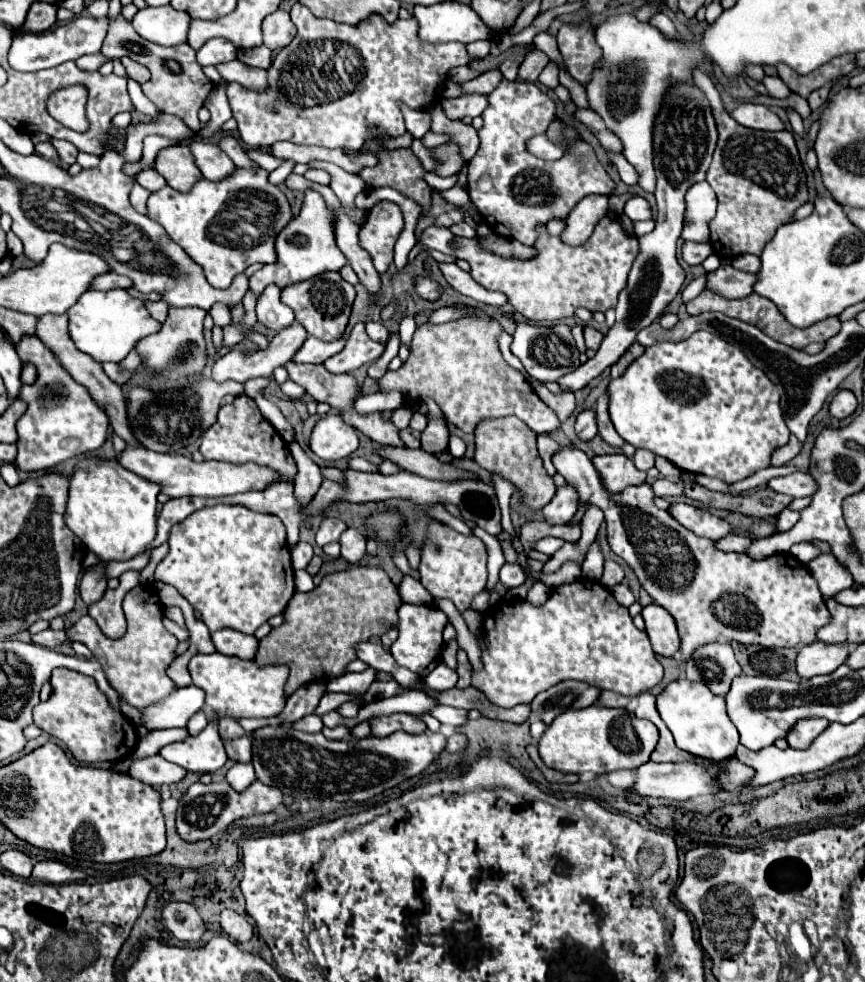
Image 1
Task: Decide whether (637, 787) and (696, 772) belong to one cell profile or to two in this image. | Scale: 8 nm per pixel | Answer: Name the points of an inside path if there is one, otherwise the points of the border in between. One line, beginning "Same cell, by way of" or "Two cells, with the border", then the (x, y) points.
Same cell, by way of (667, 783)

